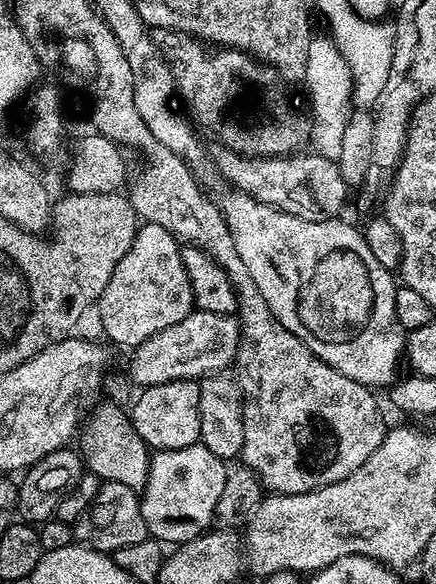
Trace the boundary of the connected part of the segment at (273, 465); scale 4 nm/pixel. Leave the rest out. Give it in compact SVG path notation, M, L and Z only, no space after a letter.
M98 122L93 129L99 126L102 126L102 135L108 141L142 150L147 164L150 165L146 170L146 178L140 179L128 190L130 203L139 219L168 228L168 232L172 232L179 243L193 244L201 250L207 250L216 260L216 264L226 270L228 280L238 293L236 317L240 323L241 341L238 343L236 377L242 388L244 444L240 458L241 461L246 461L243 462L245 469L253 472L263 487L275 494L303 494L309 490L319 490L321 486L339 482L356 472L356 468L360 468L360 464L364 464L364 460L368 460L368 456L372 456L372 452L380 448L388 429L388 423L382 419L382 410L374 399L375 391L371 387L356 384L356 380L348 380L348 376L324 364L324 360L317 358L299 338L288 332L288 328L284 328L284 324L280 324L280 320L276 320L264 296L260 296L256 280L252 280L252 275L248 273L248 264L244 264L244 260L240 260L240 252L236 252L232 232L224 220L221 205L215 199L213 202L198 187L198 182L190 171L193 169L185 158L164 148L164 144L160 144L156 136L152 136L148 124L144 122Z

